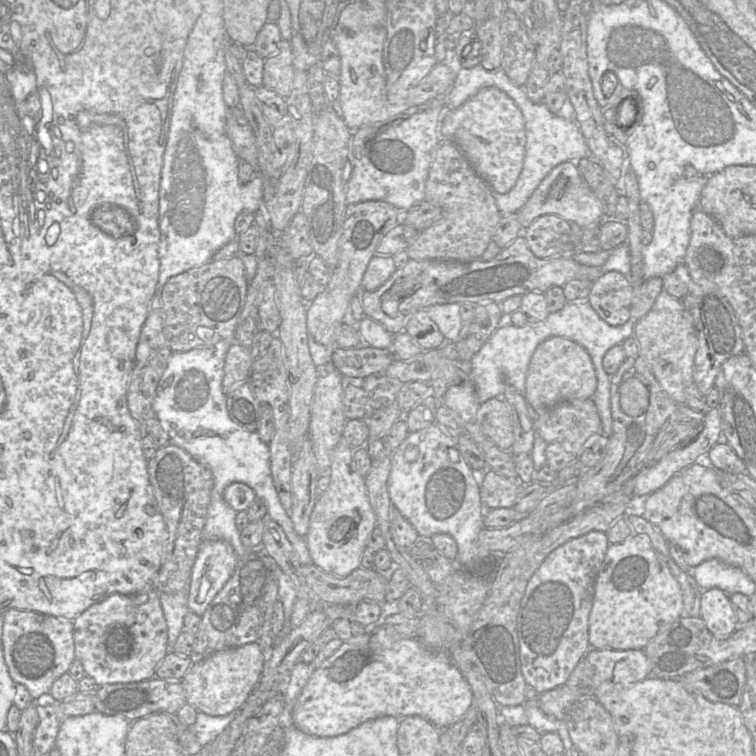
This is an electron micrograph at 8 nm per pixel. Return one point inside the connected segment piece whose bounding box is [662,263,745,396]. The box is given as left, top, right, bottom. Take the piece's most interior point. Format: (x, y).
(719, 335)

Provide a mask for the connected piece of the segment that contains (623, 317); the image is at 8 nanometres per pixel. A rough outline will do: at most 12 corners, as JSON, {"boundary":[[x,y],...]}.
{"boundary":[[609,271],[592,283],[587,301],[603,321],[630,318],[634,288]]}

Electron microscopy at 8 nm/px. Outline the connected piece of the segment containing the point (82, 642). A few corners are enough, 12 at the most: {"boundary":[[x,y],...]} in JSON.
{"boundary":[[155,589],[73,620],[97,686],[155,677],[171,650]]}

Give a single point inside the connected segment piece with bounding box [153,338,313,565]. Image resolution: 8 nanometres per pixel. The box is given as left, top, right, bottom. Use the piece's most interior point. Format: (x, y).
(190, 404)

